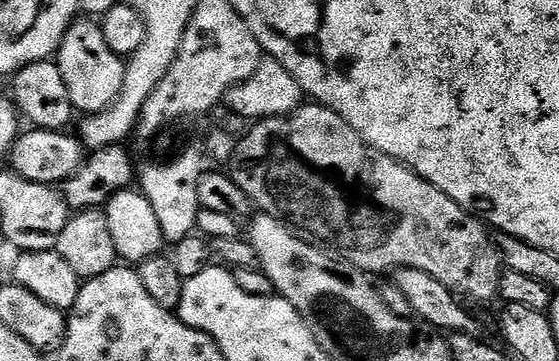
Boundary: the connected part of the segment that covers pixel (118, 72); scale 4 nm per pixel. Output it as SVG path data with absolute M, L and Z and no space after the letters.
M87 17L76 18L61 41L57 62L61 77L65 80L65 89L69 89L69 101L75 106L76 112L84 116L95 115L115 104L115 98L121 93L121 85L125 81L125 63L120 55L109 49L98 22Z

